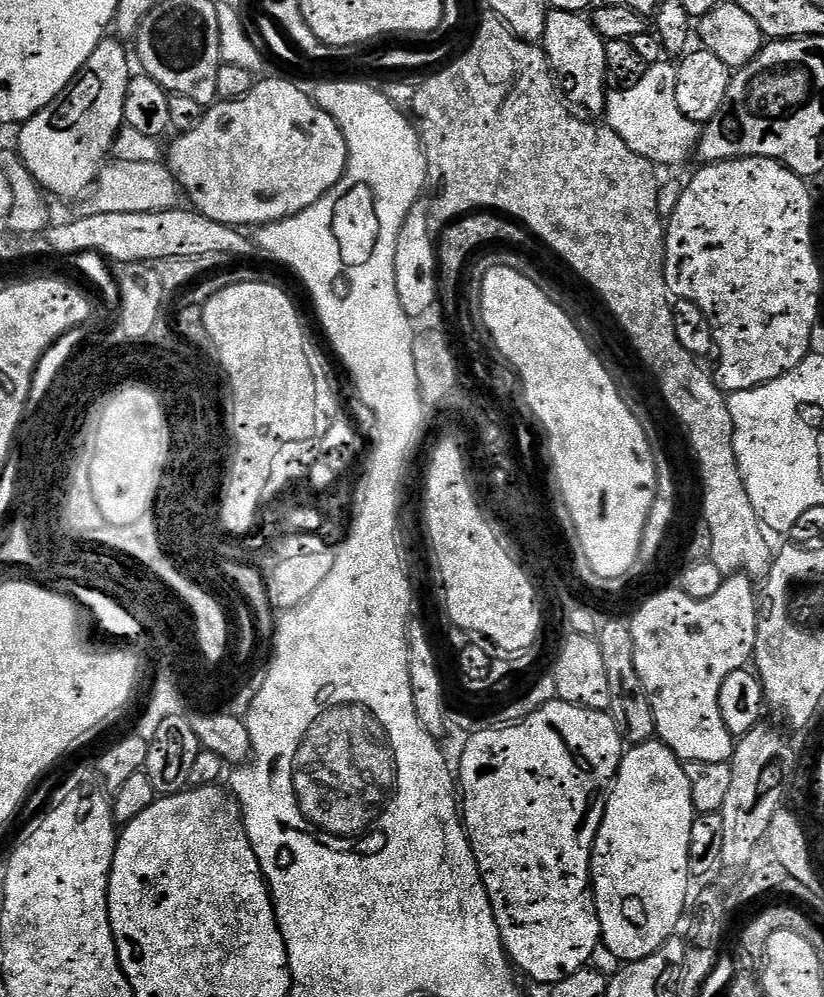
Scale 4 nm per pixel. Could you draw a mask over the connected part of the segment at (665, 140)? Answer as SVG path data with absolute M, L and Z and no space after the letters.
M667 62L650 64L646 74L642 74L642 82L638 82L638 86L630 86L621 92L609 91L602 116L603 119L608 119L605 120L607 127L612 128L614 134L618 134L618 138L622 138L622 142L626 142L630 150L634 150L634 154L642 154L642 158L657 166L665 164L668 168L676 168L679 164L686 163L694 156L700 142L701 125L690 122L690 118L686 118L686 114L678 110L678 98L674 91L674 68Z

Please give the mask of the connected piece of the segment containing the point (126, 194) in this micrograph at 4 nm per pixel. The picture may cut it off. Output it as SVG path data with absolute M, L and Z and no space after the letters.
M115 161L101 168L91 200L91 211L98 214L146 214L177 207L182 200L182 189L163 163Z

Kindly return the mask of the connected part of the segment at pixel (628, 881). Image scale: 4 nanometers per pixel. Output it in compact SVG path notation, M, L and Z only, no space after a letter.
M659 739L648 740L644 744L633 744L620 759L620 769L616 772L616 778L612 781L608 793L608 805L604 811L604 817L600 823L600 829L596 835L596 841L592 847L592 895L596 897L596 913L600 923L600 938L602 943L617 955L621 962L641 960L654 950L658 950L670 937L677 935L676 927L684 916L684 907L688 904L688 847L690 846L690 826L698 815L692 799L690 798L690 781L686 779L684 764L665 744Z

